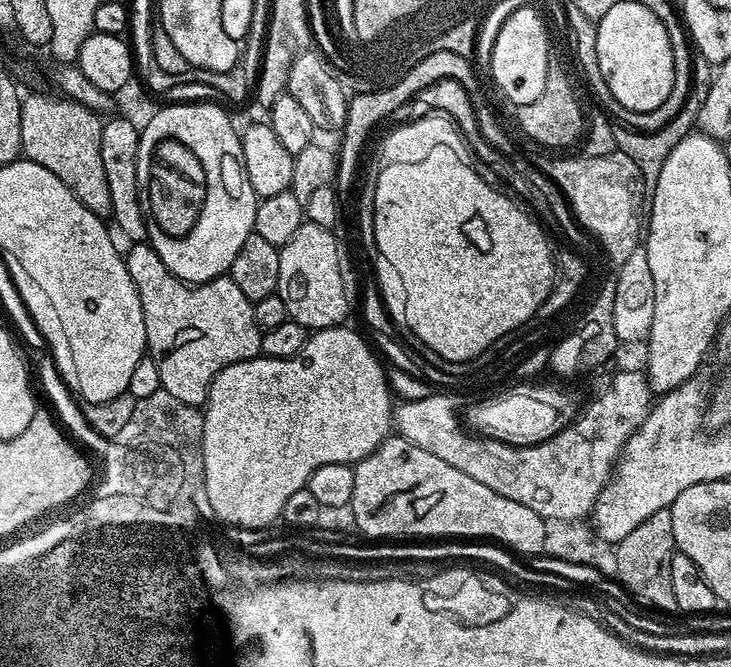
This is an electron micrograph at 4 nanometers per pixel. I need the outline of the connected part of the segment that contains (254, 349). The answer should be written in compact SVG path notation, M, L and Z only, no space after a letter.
M136 242L129 248L132 249L126 252L124 261L140 295L148 339L146 352L154 358L154 366L158 366L160 386L181 402L203 405L214 378L223 368L243 360L254 360L261 355L262 333L254 318L253 301L248 300L227 275L216 276L205 284L187 284L164 265L151 243Z

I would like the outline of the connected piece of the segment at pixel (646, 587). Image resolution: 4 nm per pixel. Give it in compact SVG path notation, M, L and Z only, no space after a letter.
M669 509L658 510L654 514L650 514L650 518L646 518L646 522L634 526L634 530L630 530L630 534L626 534L626 538L622 538L614 548L616 572L620 575L625 590L633 592L640 600L648 600L651 598L652 592L664 588L664 592L657 594L657 602L664 608L675 609L676 599L670 582L670 562L677 550L674 542L674 518Z

